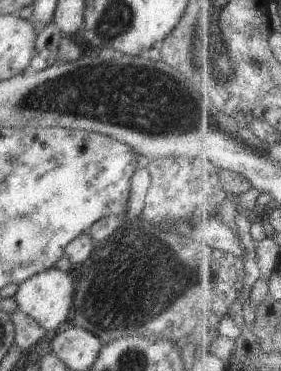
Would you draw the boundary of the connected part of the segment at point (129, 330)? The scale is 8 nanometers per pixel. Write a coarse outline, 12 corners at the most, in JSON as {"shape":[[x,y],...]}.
{"shape":[[135,221],[73,283],[102,345],[191,345],[244,285],[245,258]]}

